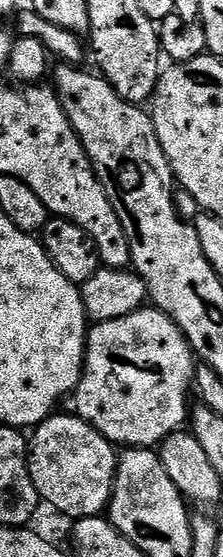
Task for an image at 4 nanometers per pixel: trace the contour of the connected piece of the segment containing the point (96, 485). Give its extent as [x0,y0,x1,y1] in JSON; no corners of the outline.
[28,413,120,521]

